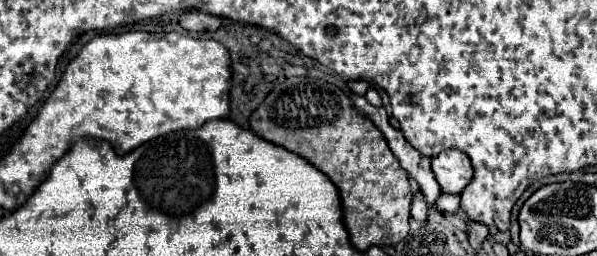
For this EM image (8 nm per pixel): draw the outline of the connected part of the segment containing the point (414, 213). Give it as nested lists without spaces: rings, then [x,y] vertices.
[[[417,191],[417,193],[413,195],[411,217],[413,217],[415,221],[421,221],[421,219],[427,219],[427,215],[429,215],[429,207],[427,207],[427,205],[425,205],[425,201],[423,201],[423,193],[421,193],[421,191]]]

